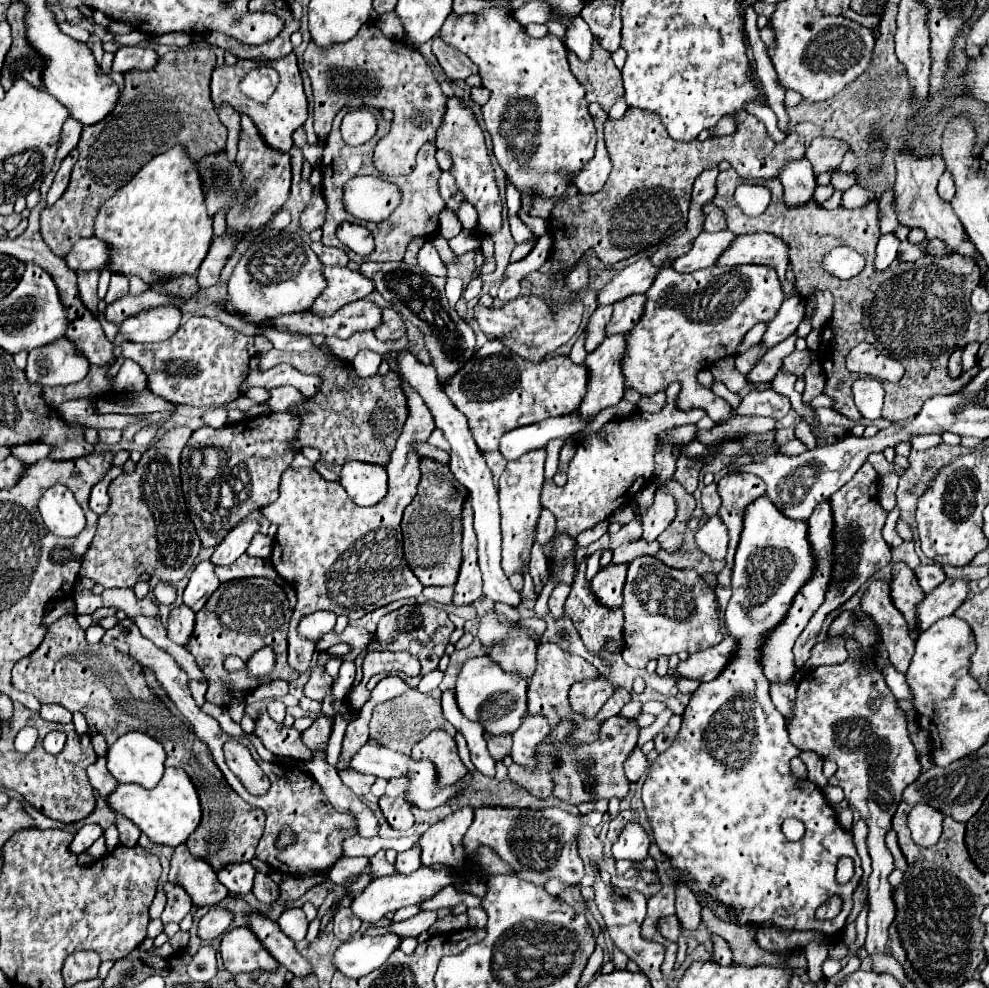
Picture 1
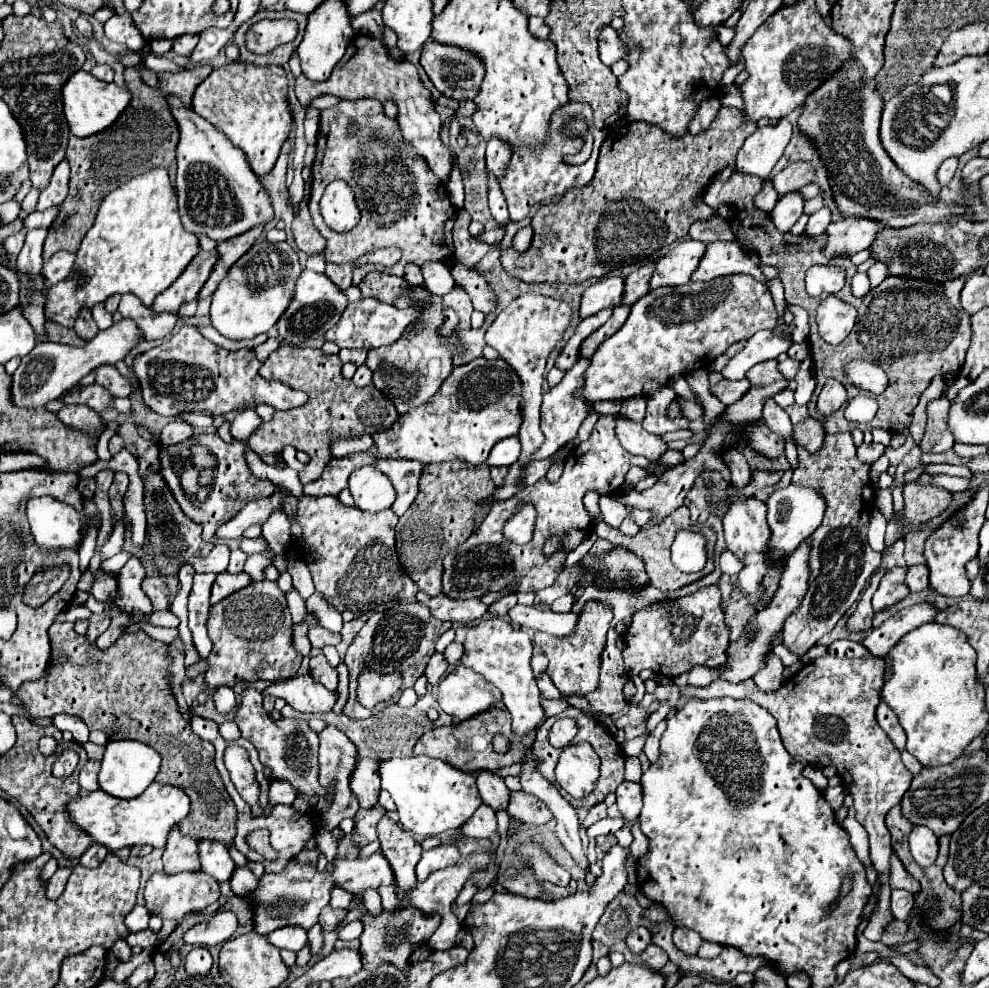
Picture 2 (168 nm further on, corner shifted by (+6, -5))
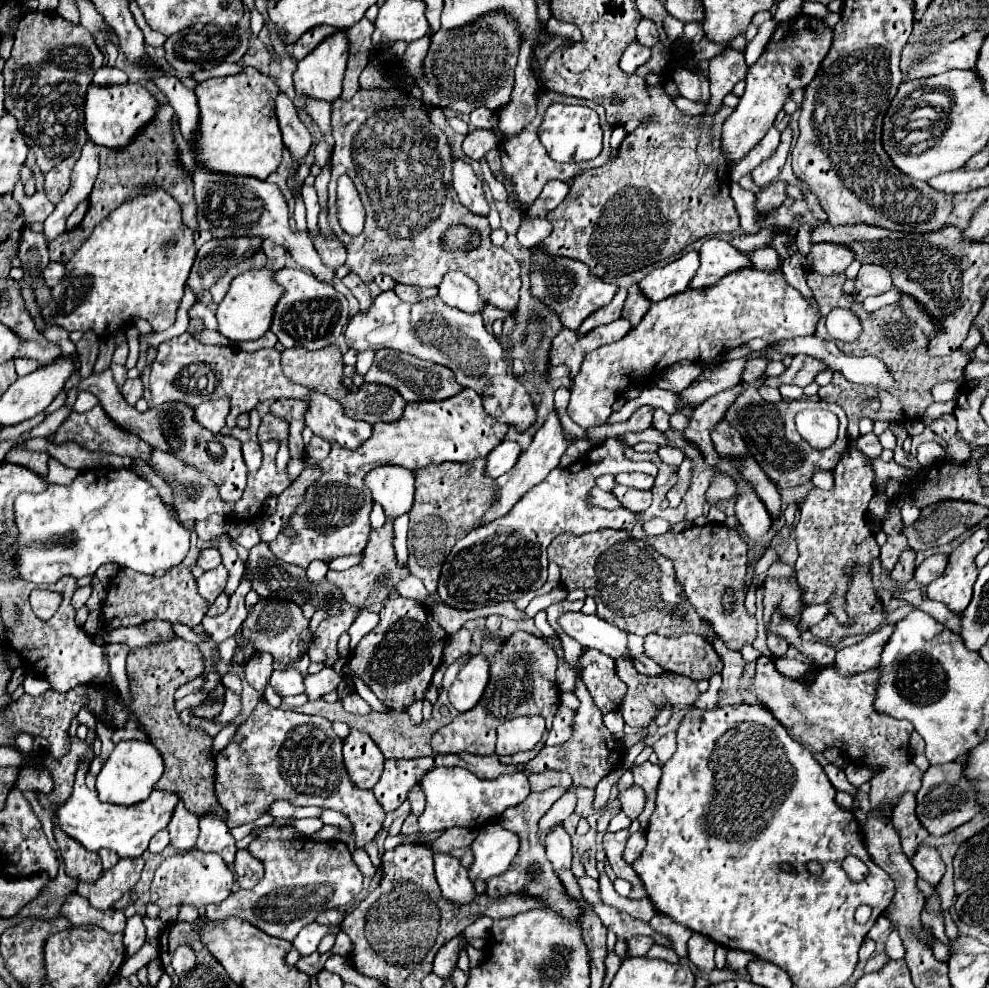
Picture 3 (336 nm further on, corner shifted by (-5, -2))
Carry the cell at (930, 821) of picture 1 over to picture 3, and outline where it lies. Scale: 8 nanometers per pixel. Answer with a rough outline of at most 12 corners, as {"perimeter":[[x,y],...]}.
{"perimeter":[[919,847],[911,859],[917,877],[937,887],[945,863],[935,847]]}

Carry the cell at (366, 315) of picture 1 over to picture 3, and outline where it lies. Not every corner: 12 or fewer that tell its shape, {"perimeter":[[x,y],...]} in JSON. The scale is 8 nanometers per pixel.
{"perimeter":[[383,291],[345,339],[449,367],[491,417],[527,431],[535,403],[479,313]]}

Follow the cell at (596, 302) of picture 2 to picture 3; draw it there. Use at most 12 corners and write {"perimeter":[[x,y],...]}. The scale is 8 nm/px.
{"perimeter":[[531,253],[533,299],[577,331],[617,291],[585,263]]}

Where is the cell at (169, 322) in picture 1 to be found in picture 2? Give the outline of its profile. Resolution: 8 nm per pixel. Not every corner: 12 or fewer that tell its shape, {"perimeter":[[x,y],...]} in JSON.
{"perimeter":[[130,318],[86,346],[40,342],[12,376],[20,408],[46,406],[100,364],[124,360],[142,330]]}

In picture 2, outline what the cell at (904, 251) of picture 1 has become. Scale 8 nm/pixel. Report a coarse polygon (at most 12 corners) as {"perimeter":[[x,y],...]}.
{"perimeter":[[876,262],[870,270],[870,284],[876,288],[886,276],[888,266]]}

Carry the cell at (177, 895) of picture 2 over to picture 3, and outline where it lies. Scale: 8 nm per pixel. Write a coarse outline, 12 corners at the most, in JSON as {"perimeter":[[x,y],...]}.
{"perimeter":[[177,853],[159,865],[151,901],[201,907],[231,893],[217,853]]}

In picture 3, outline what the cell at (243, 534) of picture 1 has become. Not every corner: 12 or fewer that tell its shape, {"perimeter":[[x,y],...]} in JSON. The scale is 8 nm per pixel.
{"perimeter":[[203,549],[195,559],[195,567],[209,571],[221,565],[217,549]]}

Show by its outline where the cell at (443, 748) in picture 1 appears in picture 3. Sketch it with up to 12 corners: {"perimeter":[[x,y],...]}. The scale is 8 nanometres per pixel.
{"perimeter":[[515,631],[481,701],[439,729],[435,753],[495,753],[509,717],[555,717],[557,655]]}

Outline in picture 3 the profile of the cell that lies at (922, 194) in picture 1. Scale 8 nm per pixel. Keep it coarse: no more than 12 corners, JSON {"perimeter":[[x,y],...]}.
{"perimeter":[[813,245],[807,267],[819,275],[843,273],[853,253],[841,245]]}

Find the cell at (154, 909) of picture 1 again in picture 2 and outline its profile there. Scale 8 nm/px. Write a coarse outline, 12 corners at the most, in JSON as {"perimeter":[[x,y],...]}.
{"perimeter":[[136,906],[126,916],[130,932],[148,928],[150,912],[146,906]]}

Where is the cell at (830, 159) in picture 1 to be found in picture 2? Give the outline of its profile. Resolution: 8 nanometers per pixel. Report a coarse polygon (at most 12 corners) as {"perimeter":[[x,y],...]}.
{"perimeter":[[806,160],[788,164],[774,176],[778,194],[792,192],[814,180]]}

